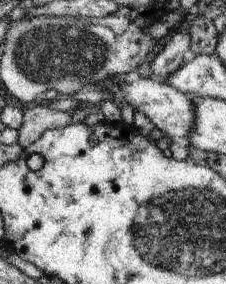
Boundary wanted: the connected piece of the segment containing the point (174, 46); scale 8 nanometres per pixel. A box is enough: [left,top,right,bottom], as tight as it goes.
[150,26,191,81]

